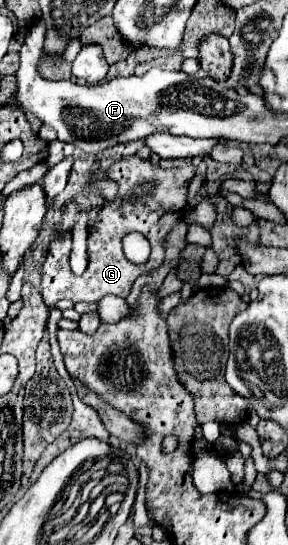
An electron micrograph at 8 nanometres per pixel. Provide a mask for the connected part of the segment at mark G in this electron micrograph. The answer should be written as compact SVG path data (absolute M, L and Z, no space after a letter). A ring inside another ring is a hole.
M130 155L112 163L110 169L104 171L104 175L118 185L118 195L102 205L96 223L90 227L90 233L86 237L88 243L86 271L82 275L74 275L70 269L70 251L72 251L70 233L64 233L62 237L58 237L48 245L40 281L40 295L48 307L52 307L60 299L70 299L74 303L78 301L98 303L106 295L128 297L134 281L140 275L160 267L164 263L164 241L172 231L174 223L182 219L186 207L184 191L188 193L186 183L196 175L196 167L186 165L186 167L164 169L160 165L152 165L146 159L140 159L138 155ZM132 231L142 233L152 245L148 261L142 265L128 261L122 251L122 237Z

